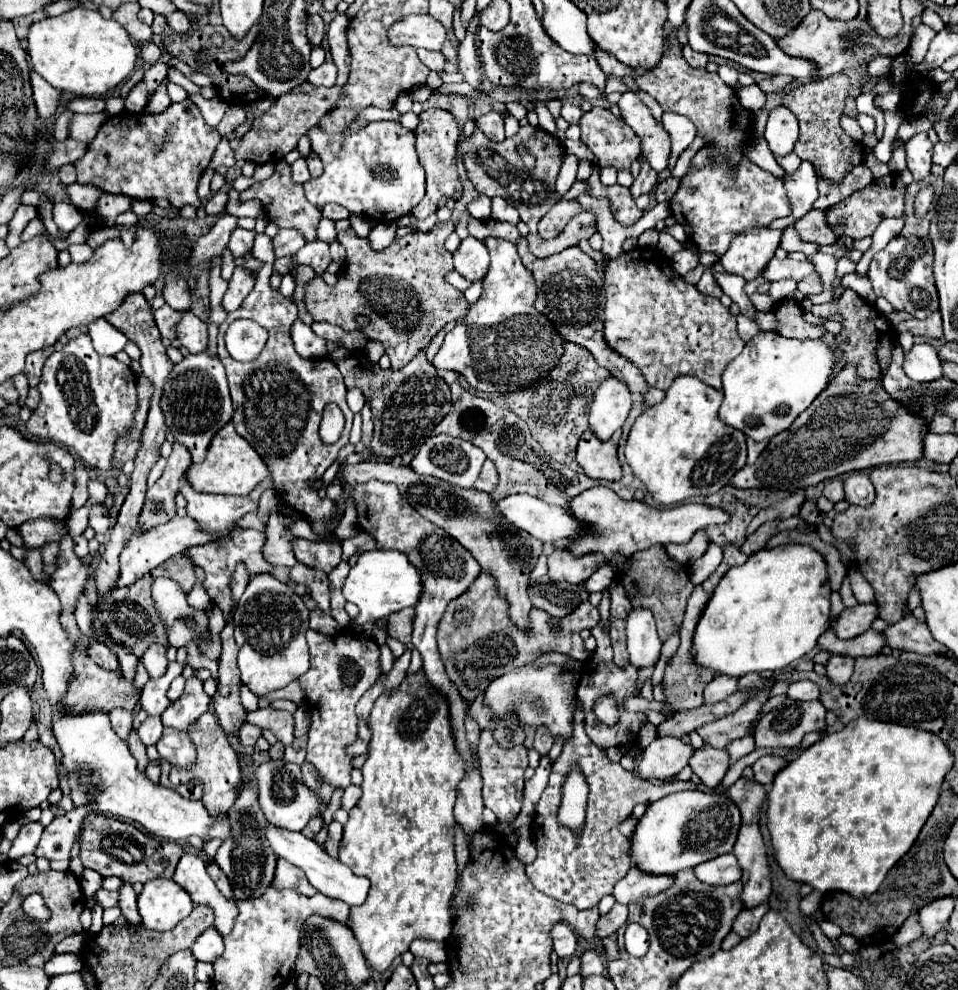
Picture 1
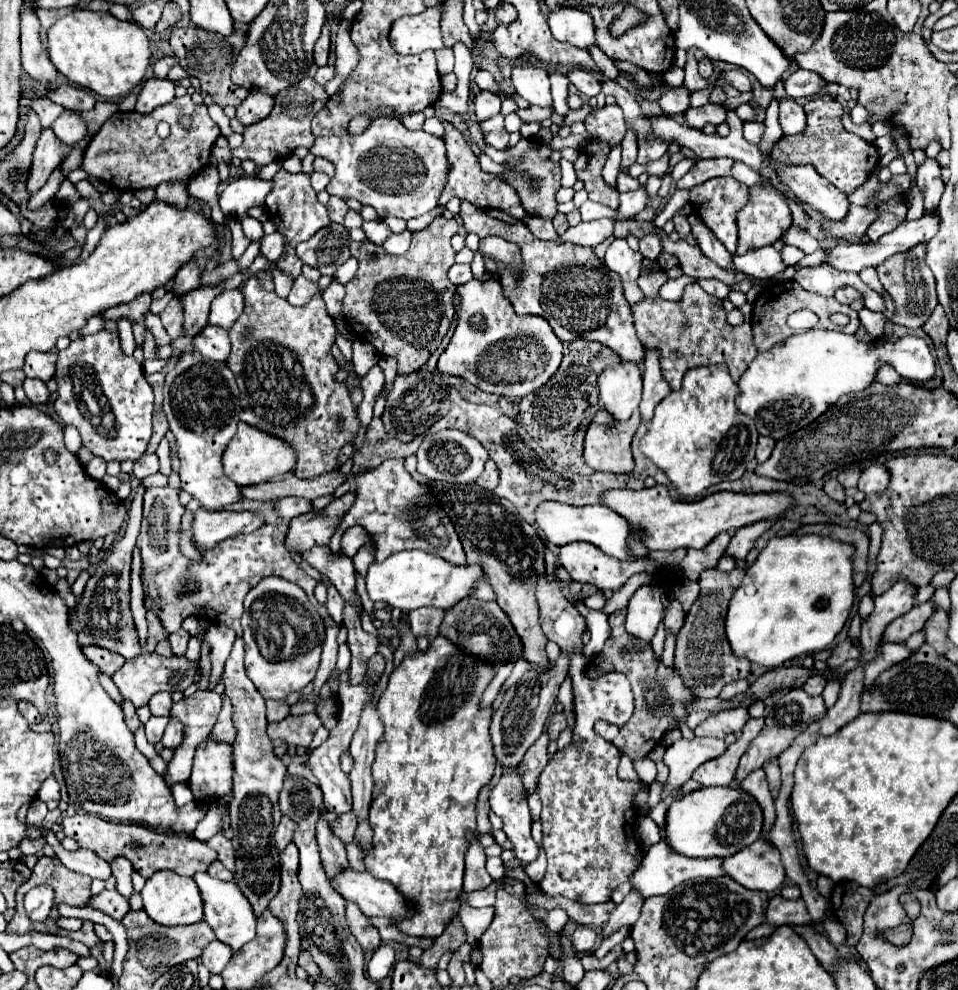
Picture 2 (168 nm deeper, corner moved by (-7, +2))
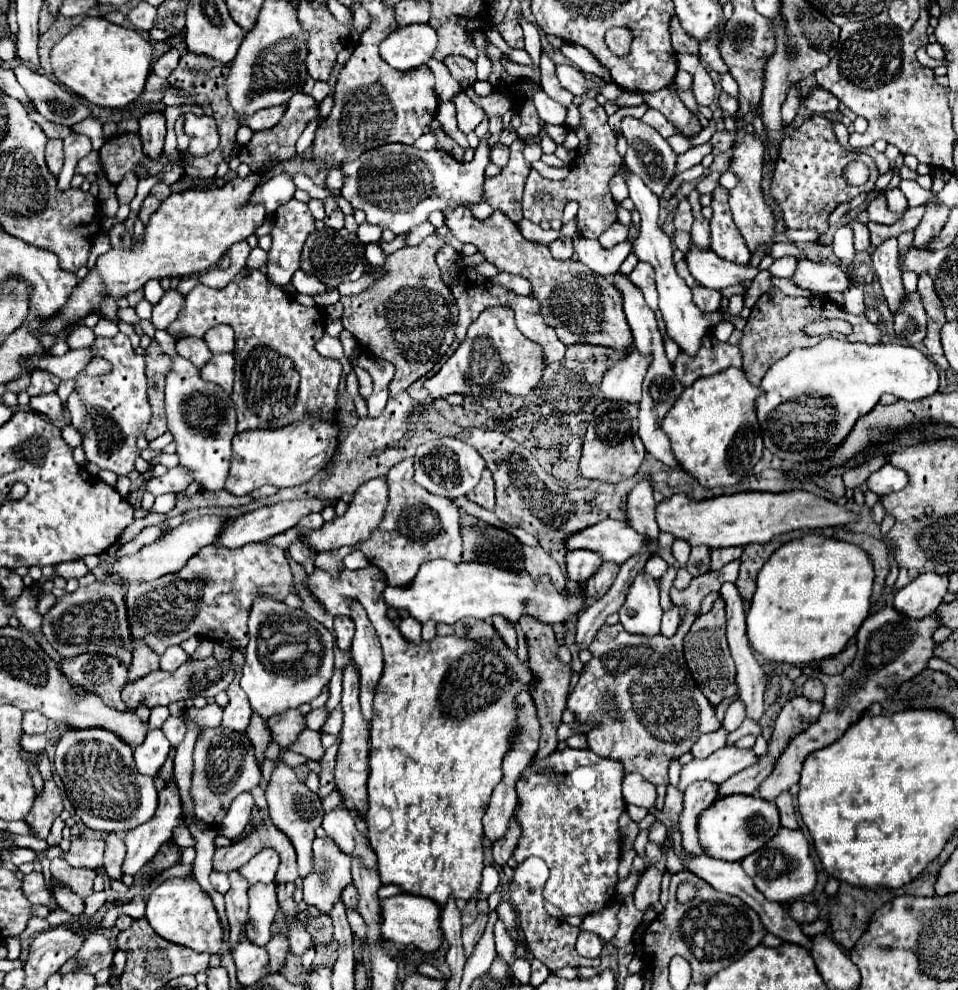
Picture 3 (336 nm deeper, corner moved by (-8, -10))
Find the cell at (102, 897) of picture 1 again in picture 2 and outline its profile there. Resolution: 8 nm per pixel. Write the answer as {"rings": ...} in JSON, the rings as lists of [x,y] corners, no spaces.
{"rings":[[[102,891],[100,895],[90,897],[88,905],[96,907],[96,909],[100,909],[104,913],[108,913],[114,919],[122,919],[130,911],[128,901],[118,891]]]}

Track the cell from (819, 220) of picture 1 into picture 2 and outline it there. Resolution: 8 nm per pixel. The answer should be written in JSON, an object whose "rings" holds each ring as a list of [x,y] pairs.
{"rings":[[[850,205],[848,215],[842,221],[830,221],[824,219],[820,221],[822,231],[830,233],[836,239],[844,239],[848,243],[856,243],[868,229],[868,223],[872,223],[872,219],[876,219],[876,211],[868,211],[864,207],[858,205]]]}

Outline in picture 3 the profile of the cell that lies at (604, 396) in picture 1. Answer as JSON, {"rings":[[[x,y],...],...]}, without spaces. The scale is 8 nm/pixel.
{"rings":[[[629,347],[627,355],[617,361],[603,377],[601,391],[605,393],[605,399],[637,403],[641,399],[641,383],[649,363],[649,357],[641,355],[635,347]]]}

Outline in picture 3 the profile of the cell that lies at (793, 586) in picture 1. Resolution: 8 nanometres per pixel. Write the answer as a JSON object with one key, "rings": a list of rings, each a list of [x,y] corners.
{"rings":[[[805,533],[779,547],[763,565],[757,577],[757,591],[747,613],[747,637],[751,647],[769,661],[803,665],[837,655],[859,631],[871,609],[873,563],[869,555],[847,541],[827,537],[825,533]]]}

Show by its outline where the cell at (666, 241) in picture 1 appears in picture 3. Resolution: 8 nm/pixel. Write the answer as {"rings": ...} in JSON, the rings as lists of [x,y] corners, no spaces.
{"rings":[[[683,199],[679,201],[679,207],[675,211],[675,229],[681,229],[681,231],[691,231],[691,223],[693,223],[693,215],[689,211],[689,201]]]}

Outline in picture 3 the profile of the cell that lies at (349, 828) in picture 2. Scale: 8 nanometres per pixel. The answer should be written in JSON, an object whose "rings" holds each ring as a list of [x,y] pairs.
{"rings":[[[327,837],[315,839],[313,847],[313,869],[303,879],[303,901],[319,913],[329,915],[341,891],[353,883],[351,859],[343,851],[337,851],[337,845]]]}

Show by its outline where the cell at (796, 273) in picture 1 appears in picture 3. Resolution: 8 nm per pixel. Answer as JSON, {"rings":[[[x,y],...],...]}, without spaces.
{"rings":[[[689,245],[689,251],[683,255],[689,265],[691,275],[703,287],[711,289],[725,289],[731,285],[739,285],[743,279],[755,279],[757,267],[751,265],[735,265],[717,257],[711,249]]]}

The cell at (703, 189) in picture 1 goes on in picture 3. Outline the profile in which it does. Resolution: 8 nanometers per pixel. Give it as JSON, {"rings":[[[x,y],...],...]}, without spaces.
{"rings":[[[717,187],[713,191],[713,219],[711,219],[711,239],[709,247],[727,261],[733,261],[737,265],[747,265],[751,259],[751,251],[747,249],[745,239],[741,239],[741,233],[737,231],[737,225],[733,223],[729,203],[727,203],[729,191],[725,187]]]}

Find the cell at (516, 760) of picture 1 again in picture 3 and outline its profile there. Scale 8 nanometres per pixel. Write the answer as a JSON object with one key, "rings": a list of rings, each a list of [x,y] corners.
{"rings":[[[527,859],[525,863],[519,863],[515,873],[513,873],[513,881],[509,885],[509,901],[513,903],[513,907],[517,909],[519,915],[519,929],[523,933],[523,941],[529,949],[529,953],[539,959],[541,963],[545,963],[549,969],[561,969],[561,967],[599,967],[599,959],[587,959],[581,957],[575,949],[575,941],[579,935],[579,927],[571,927],[569,923],[561,923],[559,919],[551,917],[545,911],[543,905],[543,887],[545,881],[549,877],[549,869],[541,859]]]}

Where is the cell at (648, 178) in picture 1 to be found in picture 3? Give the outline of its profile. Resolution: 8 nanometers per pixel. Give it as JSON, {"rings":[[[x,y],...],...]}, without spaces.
{"rings":[[[617,221],[617,223],[613,223],[609,229],[605,229],[605,231],[601,233],[599,243],[601,243],[603,249],[611,249],[611,247],[615,247],[617,243],[625,241],[625,239],[627,239],[627,233],[629,233],[629,229],[623,227],[623,225]]]}

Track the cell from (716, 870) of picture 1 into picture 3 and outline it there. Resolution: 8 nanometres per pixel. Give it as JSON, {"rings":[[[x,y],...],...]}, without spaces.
{"rings":[[[783,829],[765,847],[747,855],[741,861],[745,873],[755,881],[755,887],[769,899],[777,903],[787,903],[809,895],[817,885],[817,869],[809,851],[809,843],[801,831]]]}

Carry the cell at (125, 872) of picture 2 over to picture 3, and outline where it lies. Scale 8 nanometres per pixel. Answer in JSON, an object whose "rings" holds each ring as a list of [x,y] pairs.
{"rings":[[[107,833],[105,837],[105,863],[103,869],[109,877],[121,877],[121,863],[125,857],[125,843],[117,833]]]}

